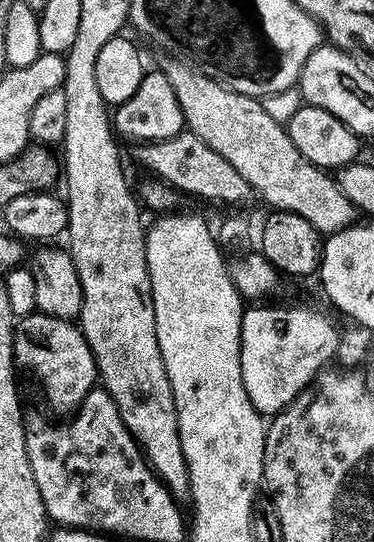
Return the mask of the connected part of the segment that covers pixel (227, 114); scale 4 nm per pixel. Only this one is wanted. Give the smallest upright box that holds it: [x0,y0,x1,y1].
[155,56,358,236]

